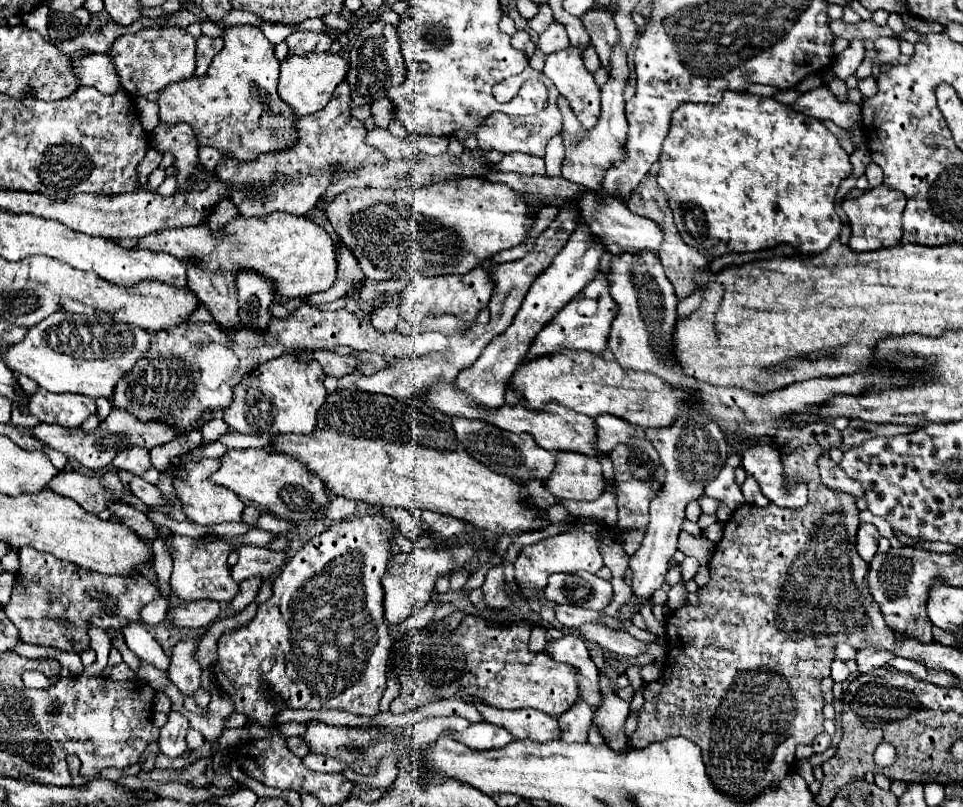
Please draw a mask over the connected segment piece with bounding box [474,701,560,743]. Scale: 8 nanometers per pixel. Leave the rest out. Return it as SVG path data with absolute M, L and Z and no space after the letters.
M474 701L474 707L478 709L484 721L508 729L516 739L530 739L530 741L544 743L560 737L558 721L542 711L530 707L516 709L516 711L502 711L486 705L484 701Z

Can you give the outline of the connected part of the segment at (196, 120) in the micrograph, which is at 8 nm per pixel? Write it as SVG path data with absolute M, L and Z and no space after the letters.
M252 25L230 27L224 35L224 49L214 57L206 75L170 83L160 91L156 99L160 123L188 123L196 133L198 147L210 145L238 161L254 161L264 153L292 149L298 143L298 115L280 99L278 77L280 61L262 31Z

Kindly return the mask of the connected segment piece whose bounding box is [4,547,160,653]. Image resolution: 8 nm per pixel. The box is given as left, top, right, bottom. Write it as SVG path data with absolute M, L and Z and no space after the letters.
M22 547L12 599L4 607L4 613L18 627L22 643L82 653L90 647L88 625L104 629L110 637L120 635L126 623L140 621L142 607L156 597L160 597L158 587L148 583L144 575L100 575L56 559L50 553Z

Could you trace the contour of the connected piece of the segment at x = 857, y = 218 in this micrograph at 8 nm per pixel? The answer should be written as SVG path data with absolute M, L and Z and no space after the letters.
M886 185L874 187L868 193L862 193L862 197L846 199L842 203L842 209L852 225L852 237L848 247L852 251L876 251L882 247L898 245L902 241L902 211L906 205L906 197L898 193L896 189L888 189Z

